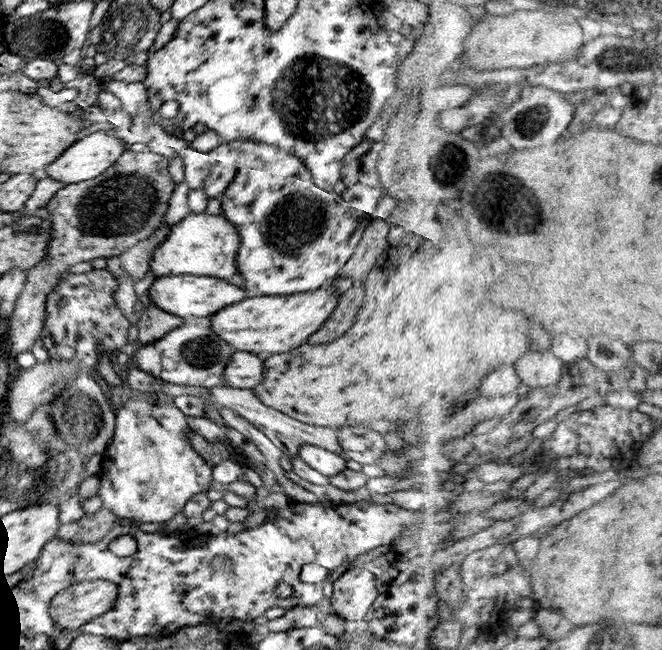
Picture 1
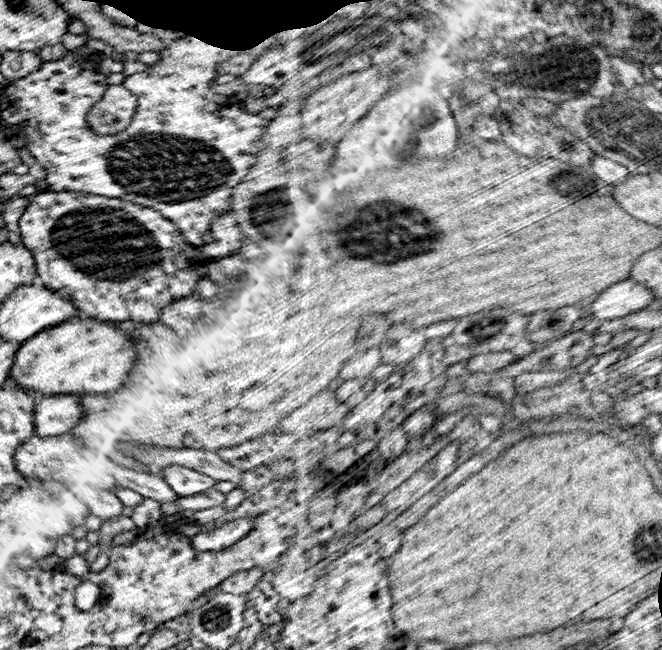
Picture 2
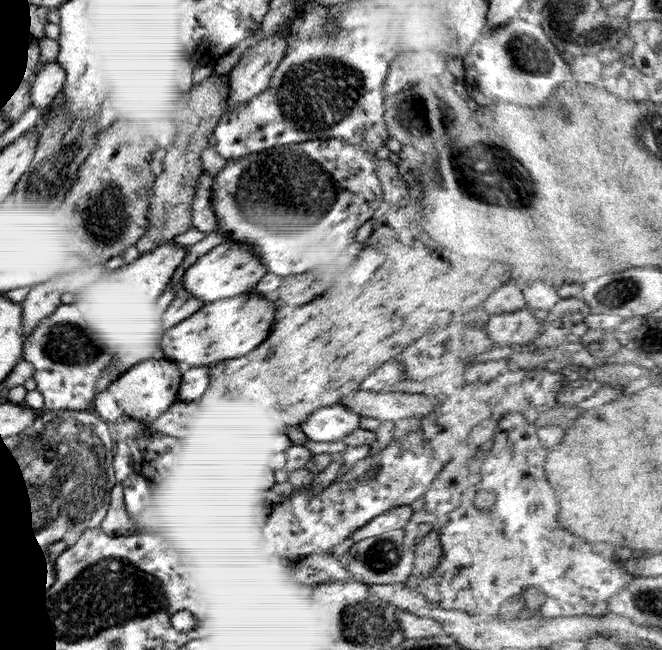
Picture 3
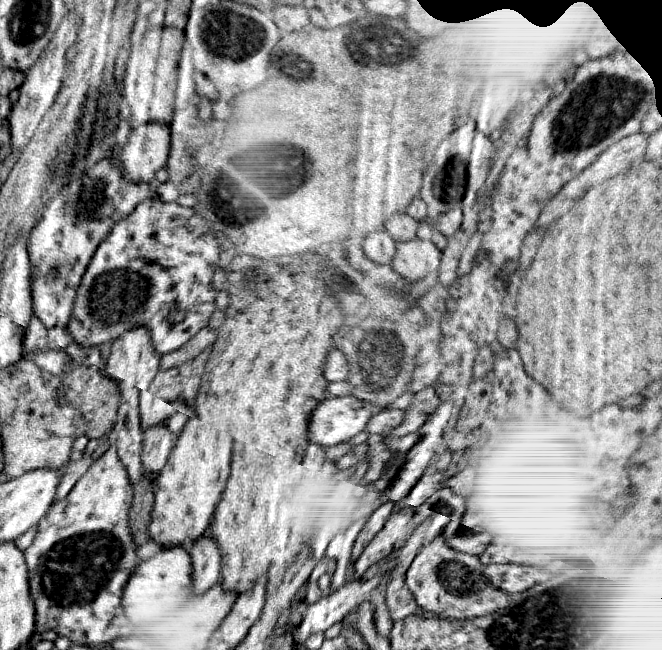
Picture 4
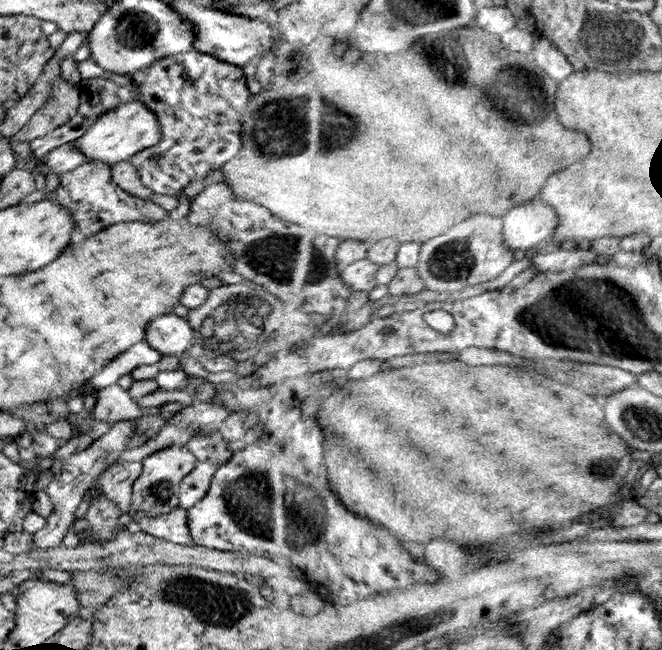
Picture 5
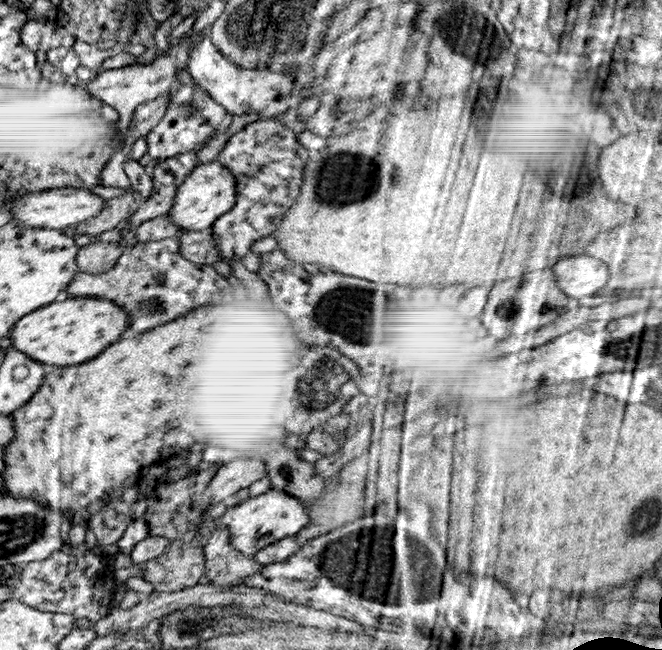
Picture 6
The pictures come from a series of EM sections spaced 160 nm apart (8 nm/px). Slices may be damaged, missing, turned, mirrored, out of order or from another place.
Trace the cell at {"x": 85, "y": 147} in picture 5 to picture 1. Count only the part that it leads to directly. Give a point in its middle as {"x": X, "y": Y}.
{"x": 195, "y": 296}

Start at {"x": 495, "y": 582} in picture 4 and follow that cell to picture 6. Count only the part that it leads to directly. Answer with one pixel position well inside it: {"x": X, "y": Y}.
{"x": 225, "y": 567}

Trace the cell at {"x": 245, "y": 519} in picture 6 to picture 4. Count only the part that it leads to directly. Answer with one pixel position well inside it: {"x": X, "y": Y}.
{"x": 447, "y": 582}

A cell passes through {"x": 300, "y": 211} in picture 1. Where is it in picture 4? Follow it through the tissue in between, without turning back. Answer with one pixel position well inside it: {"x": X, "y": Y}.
{"x": 152, "y": 269}

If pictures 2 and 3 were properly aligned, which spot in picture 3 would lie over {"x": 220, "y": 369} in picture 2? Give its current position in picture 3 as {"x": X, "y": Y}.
{"x": 378, "y": 298}

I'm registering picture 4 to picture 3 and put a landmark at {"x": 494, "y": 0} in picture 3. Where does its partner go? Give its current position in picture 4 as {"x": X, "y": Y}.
{"x": 181, "y": 10}

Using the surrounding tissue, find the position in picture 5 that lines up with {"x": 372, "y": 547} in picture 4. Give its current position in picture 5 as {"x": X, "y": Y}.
{"x": 125, "y": 432}

